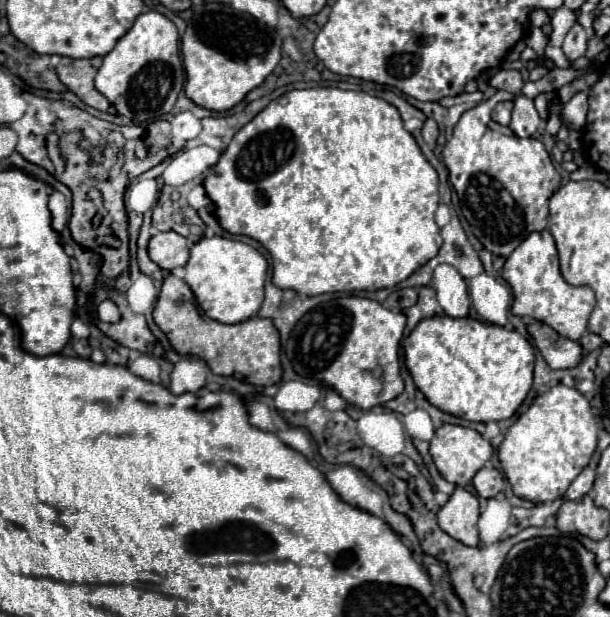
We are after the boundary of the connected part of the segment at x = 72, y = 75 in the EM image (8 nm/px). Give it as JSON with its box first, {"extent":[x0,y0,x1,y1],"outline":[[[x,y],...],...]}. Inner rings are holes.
{"extent":[56,58,110,112],"outline":[[[60,58],[60,64],[56,66],[56,74],[62,84],[70,92],[74,92],[84,104],[108,112],[110,102],[96,90],[94,76],[102,64],[102,58],[90,58],[90,60],[72,60],[72,58]]]}

